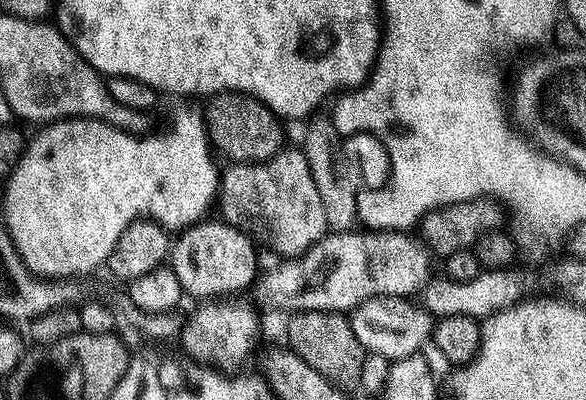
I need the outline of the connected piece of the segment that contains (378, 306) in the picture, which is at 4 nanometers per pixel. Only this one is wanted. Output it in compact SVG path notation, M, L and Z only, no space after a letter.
M377 296L368 299L354 308L348 319L362 348L373 357L386 359L386 362L417 355L433 335L434 318L430 312L407 297Z

